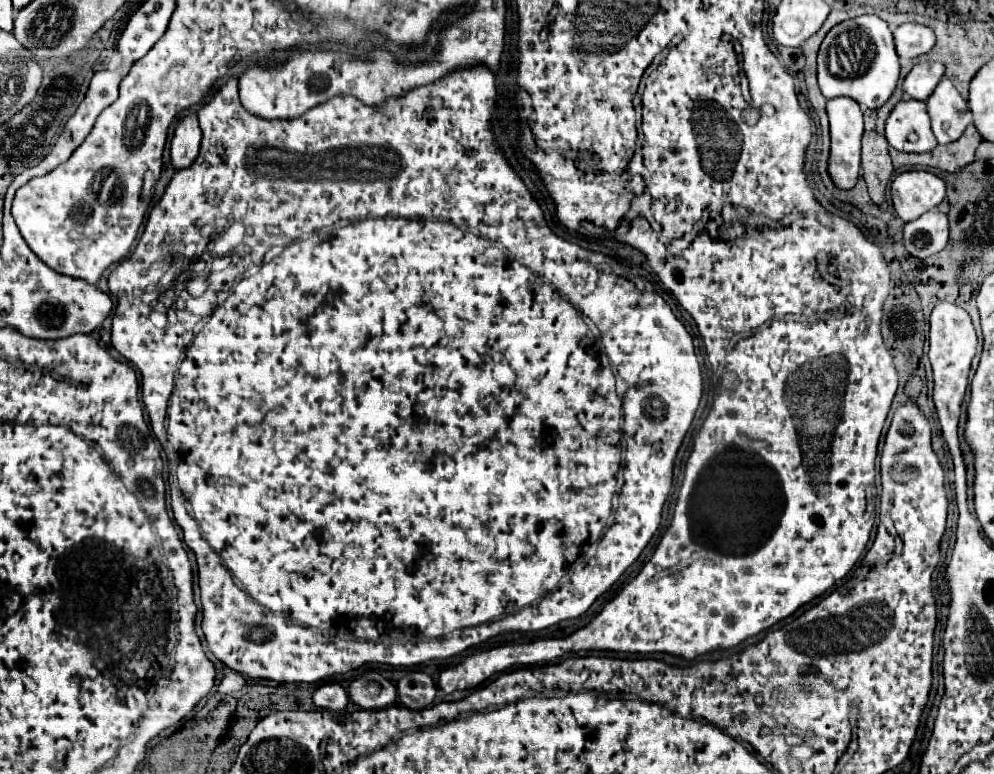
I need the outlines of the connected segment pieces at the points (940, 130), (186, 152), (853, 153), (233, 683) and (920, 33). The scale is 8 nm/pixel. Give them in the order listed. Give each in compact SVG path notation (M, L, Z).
M942 78L928 100L932 132L938 144L950 144L958 140L972 122L972 112L958 90L954 90L954 84L948 78Z
M194 114L186 116L176 126L172 146L170 146L174 170L192 166L192 162L198 158L198 152L200 152L200 140L202 140L202 134L200 134L200 126L198 126L198 118Z
M834 98L826 104L826 108L828 108L826 112L830 118L830 136L832 136L828 172L834 184L838 184L840 188L852 188L860 174L860 142L862 142L862 132L864 132L862 110L850 98Z
M230 672L230 674L226 674L226 676L222 678L222 682L220 682L220 686L218 686L218 692L220 692L220 694L238 692L238 690L242 690L242 684L244 684L244 682L246 682L246 680L244 680L242 674Z
M902 24L894 30L894 42L900 58L916 58L934 46L936 36L928 26Z

